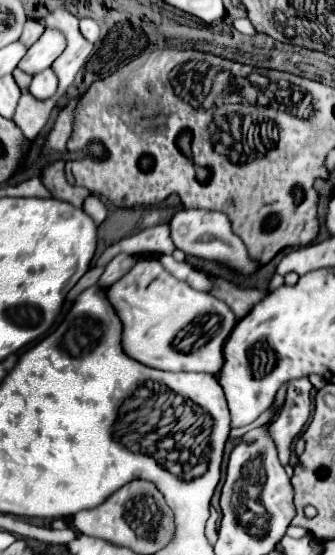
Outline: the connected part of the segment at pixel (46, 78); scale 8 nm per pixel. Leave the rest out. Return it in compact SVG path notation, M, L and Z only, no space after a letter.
M46 68L46 70L40 72L40 74L36 74L36 76L32 78L32 84L30 84L30 92L32 92L36 98L40 98L40 100L54 96L56 88L58 88L58 78L56 78L56 74L54 74L50 68Z

